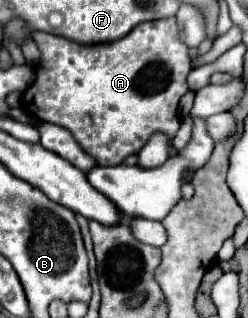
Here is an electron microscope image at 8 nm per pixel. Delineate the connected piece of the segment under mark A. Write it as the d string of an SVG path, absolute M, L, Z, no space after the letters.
M174 17L140 23L126 37L104 45L78 45L70 39L48 35L42 31L34 31L32 37L40 49L40 61L34 67L34 83L22 95L24 109L38 121L54 123L68 129L78 145L88 155L92 155L98 165L120 165L122 159L138 153L154 133L164 133L170 141L174 139L180 127L178 101L188 91L186 75L192 69L188 47L178 39Z

